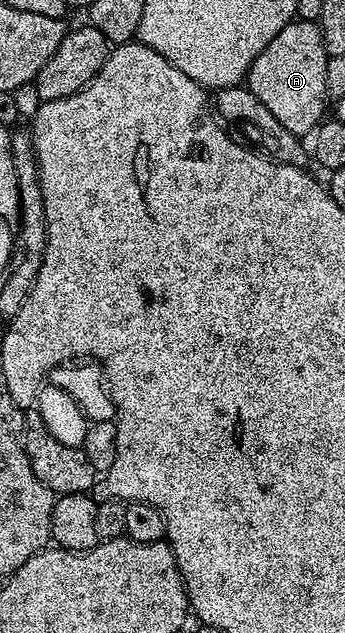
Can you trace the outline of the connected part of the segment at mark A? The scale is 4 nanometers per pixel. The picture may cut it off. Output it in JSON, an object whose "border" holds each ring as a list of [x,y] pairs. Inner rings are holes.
{"border":[[[314,20],[291,21],[257,54],[253,66],[247,72],[245,87],[293,134],[303,138],[314,133],[329,112],[327,90],[327,61],[323,32]]]}

